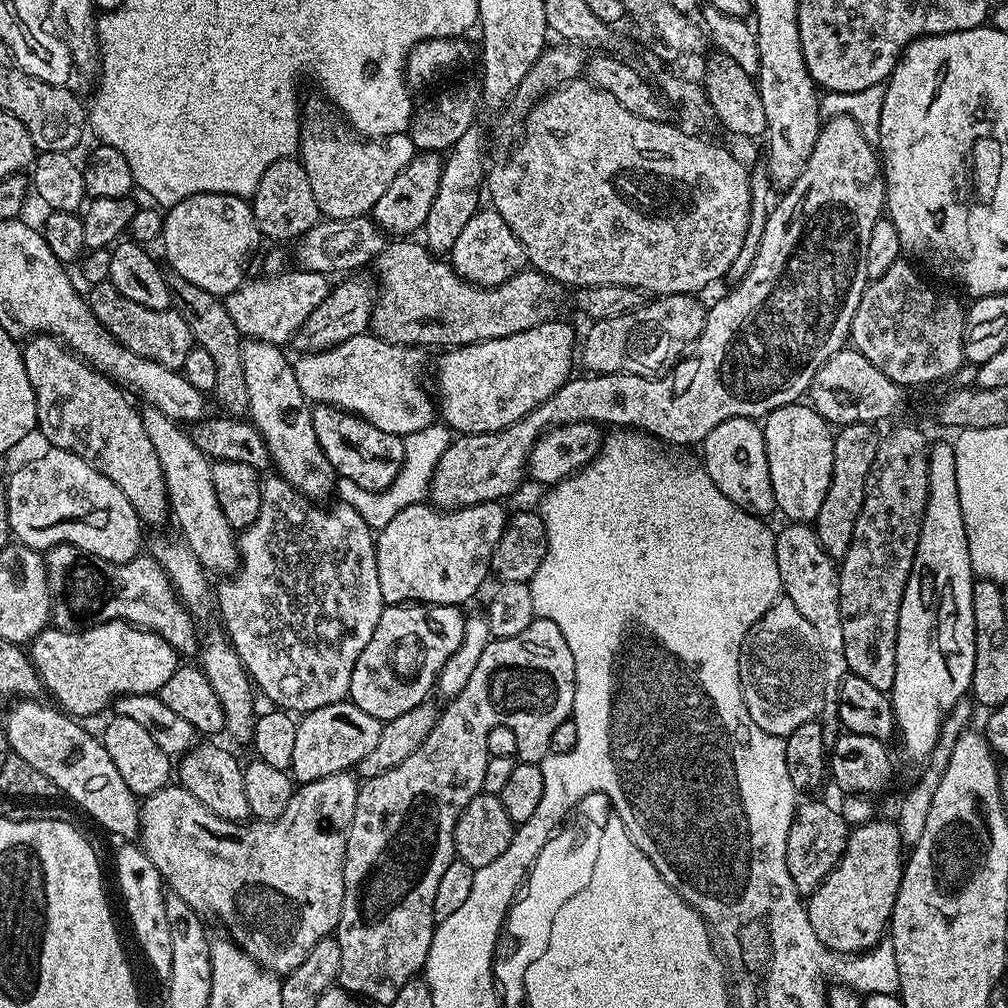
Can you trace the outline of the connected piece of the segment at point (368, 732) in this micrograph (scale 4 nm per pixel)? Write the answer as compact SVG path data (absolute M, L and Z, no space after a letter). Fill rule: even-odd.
M351 702L322 706L313 712L303 713L299 717L294 734L291 775L297 781L307 782L335 772L355 769L355 764L364 762L378 746L383 728L384 724L378 718L374 718L374 714L358 710L358 706Z

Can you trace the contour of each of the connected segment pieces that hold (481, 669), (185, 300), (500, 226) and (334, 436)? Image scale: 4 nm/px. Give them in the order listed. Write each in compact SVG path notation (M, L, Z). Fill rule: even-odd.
M534 618L522 634L514 634L510 638L492 638L489 644L480 652L480 657L476 660L476 665L472 668L472 673L468 676L468 681L464 684L464 689L456 696L456 701L449 706L445 712L439 713L435 726L430 730L429 736L422 741L401 764L394 768L385 768L369 775L368 781L363 781L360 787L360 794L354 818L350 822L348 831L348 841L346 842L346 858L344 859L344 897L342 898L342 910L340 920L336 924L334 938L340 947L342 962L340 963L340 975L338 977L339 987L345 992L365 1001L373 1000L376 1004L391 1006L394 998L398 994L401 985L405 983L413 974L419 973L423 969L424 962L428 957L428 947L432 944L432 933L434 931L434 921L432 911L434 910L434 894L438 894L438 881L446 870L446 866L454 859L454 849L452 846L452 831L456 825L456 820L460 816L460 811L464 809L465 801L460 800L460 784L472 784L483 781L484 766L486 756L484 747L486 746L486 734L494 730L494 726L505 724L514 730L516 739L516 751L519 759L525 764L539 764L545 756L549 755L551 746L551 734L556 730L558 724L569 719L574 706L574 690L576 689L576 679L574 678L574 654L570 654L570 646L566 646L566 638L562 638L562 630L554 626L554 622L545 618Z
M168 274L165 275L164 281L168 287L171 303L179 309L182 322L186 322L189 337L193 341L196 340L195 343L199 347L205 348L214 360L214 366L217 367L216 388L221 398L228 404L247 405L248 395L240 362L241 341L230 338L232 326L223 303L214 294L202 290L202 286L194 286L194 282L189 282L181 276Z
M484 206L473 214L458 234L450 249L450 262L465 279L481 286L495 286L525 271L529 258L524 251L524 243L506 222L506 218L502 218L495 208Z
M327 406L313 407L311 413L327 467L332 467L337 477L345 476L369 492L383 492L399 477L404 461L401 437L373 428L357 417Z

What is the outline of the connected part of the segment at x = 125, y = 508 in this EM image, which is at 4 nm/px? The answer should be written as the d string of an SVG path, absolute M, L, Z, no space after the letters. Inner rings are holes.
M49 447L47 451L26 461L8 480L2 504L7 508L9 533L15 539L17 536L28 550L45 550L44 548L52 548L55 544L73 544L74 547L89 552L89 557L113 560L116 564L123 564L135 557L138 552L136 543L140 540L140 532L136 529L138 517L122 490L118 490L118 486L114 486L108 476L96 476L99 471L78 458L78 454L53 447Z

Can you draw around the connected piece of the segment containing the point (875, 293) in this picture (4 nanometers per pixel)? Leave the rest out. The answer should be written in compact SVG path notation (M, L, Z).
M911 259L896 260L886 274L875 277L872 285L859 293L850 313L850 344L861 352L871 364L896 384L936 384L952 376L960 367L965 367L964 321L965 309L952 296L939 292Z

